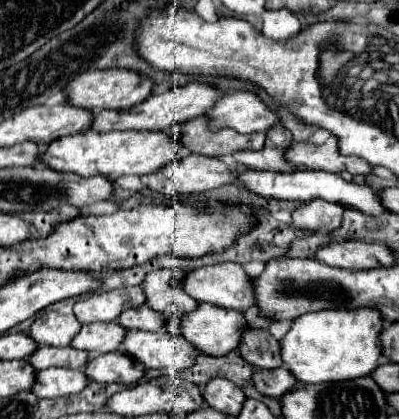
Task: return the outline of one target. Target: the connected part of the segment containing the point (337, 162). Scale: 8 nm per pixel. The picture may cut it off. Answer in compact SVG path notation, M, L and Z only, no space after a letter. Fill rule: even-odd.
M331 136L325 144L309 144L309 142L293 142L287 152L285 160L295 164L297 168L307 170L325 170L325 172L351 172L351 174L369 174L373 166L357 156L343 156L339 154L337 140Z

